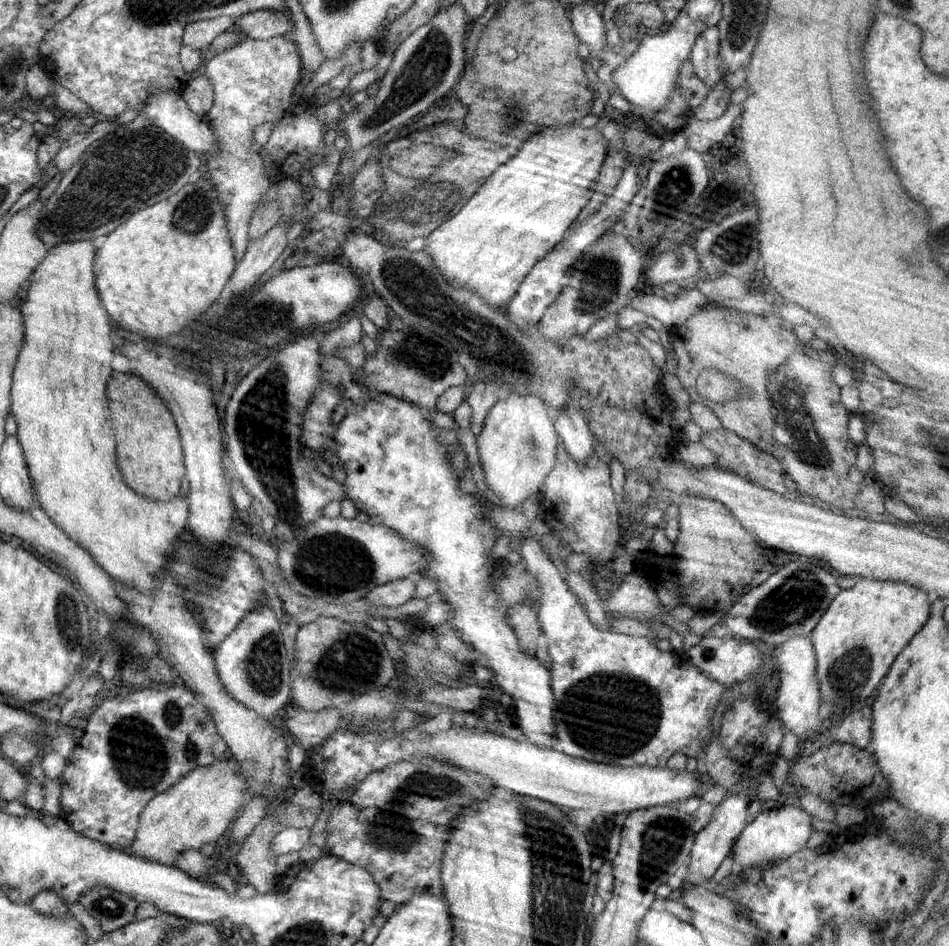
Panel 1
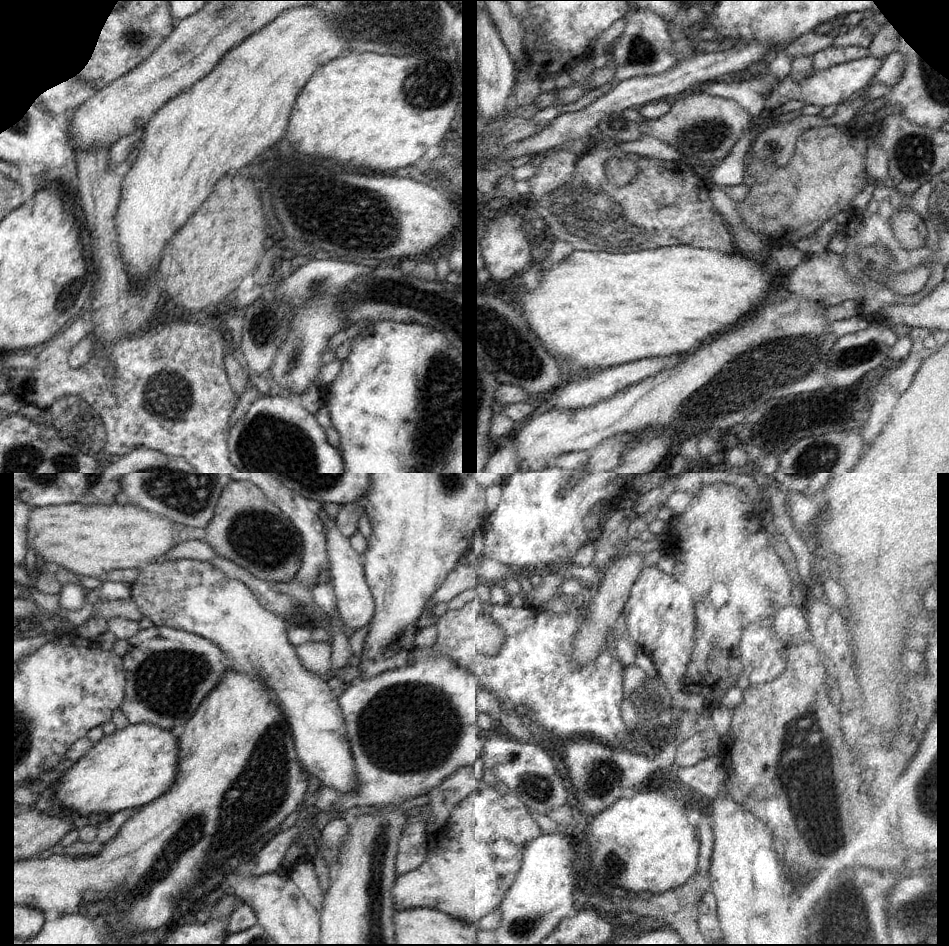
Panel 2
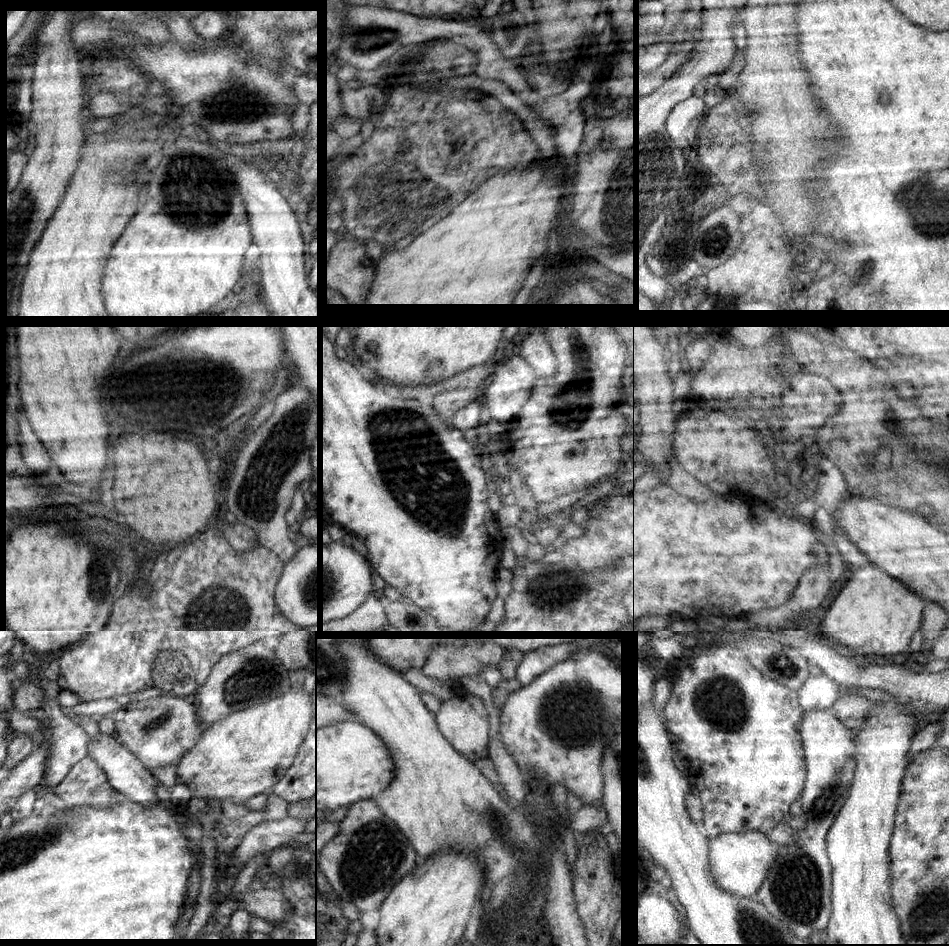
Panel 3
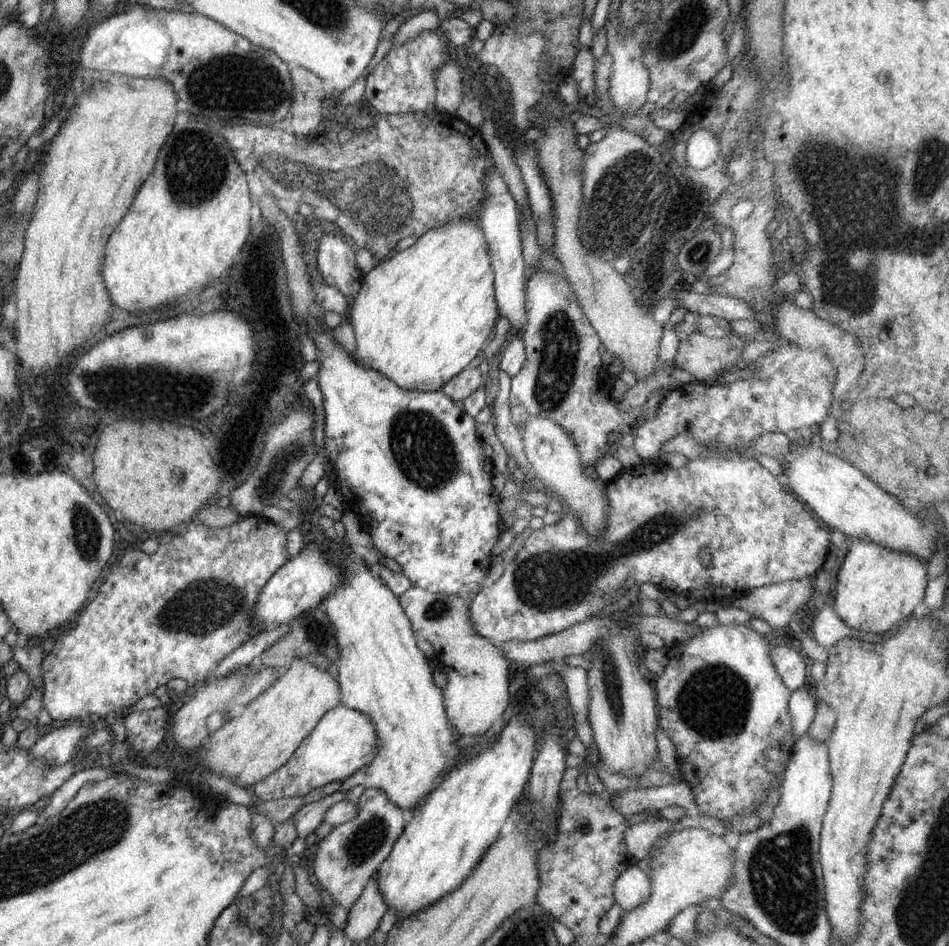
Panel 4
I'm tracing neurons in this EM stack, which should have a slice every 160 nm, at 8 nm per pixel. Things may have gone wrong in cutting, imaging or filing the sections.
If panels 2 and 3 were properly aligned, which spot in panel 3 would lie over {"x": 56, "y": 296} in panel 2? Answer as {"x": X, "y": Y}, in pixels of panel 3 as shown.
{"x": 84, "y": 619}

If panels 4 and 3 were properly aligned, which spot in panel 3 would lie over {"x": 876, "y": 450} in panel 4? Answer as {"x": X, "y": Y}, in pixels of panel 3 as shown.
{"x": 874, "y": 464}

